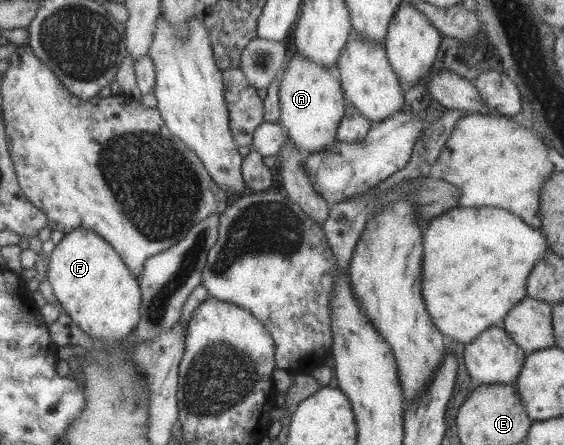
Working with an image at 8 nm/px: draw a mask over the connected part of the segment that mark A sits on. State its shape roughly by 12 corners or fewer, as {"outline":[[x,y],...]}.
{"outline":[[295,52],[278,123],[308,153],[336,140],[344,93],[333,69]]}

